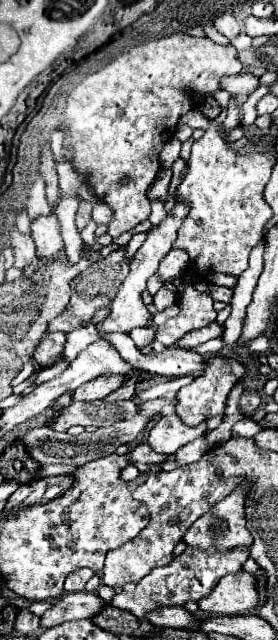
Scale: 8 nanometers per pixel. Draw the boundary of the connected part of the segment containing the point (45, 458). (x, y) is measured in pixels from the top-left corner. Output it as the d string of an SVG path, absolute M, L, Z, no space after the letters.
M157 398L151 402L143 402L137 406L137 414L131 420L121 420L115 422L109 428L95 428L95 430L85 430L79 436L69 436L67 432L55 432L47 426L41 428L33 428L29 430L23 438L19 438L19 442L23 442L23 446L27 448L27 452L33 456L33 460L37 460L39 464L77 464L83 466L95 458L103 458L107 454L113 454L121 444L131 444L139 438L139 434L147 428L147 424L155 418L155 416L163 416L165 410L175 408L175 400L167 400L167 398Z

